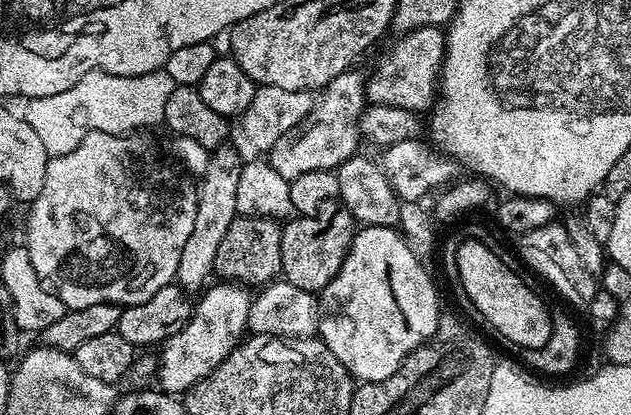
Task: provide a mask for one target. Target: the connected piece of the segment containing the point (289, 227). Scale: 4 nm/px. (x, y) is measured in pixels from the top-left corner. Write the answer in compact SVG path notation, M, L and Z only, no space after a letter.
M344 205L337 207L326 206L317 214L311 216L302 215L293 217L282 226L281 229L281 275L284 282L291 285L299 285L299 289L307 289L314 293L320 293L324 287L339 273L343 261L349 252L349 246L353 244L355 234L355 220L352 213Z

